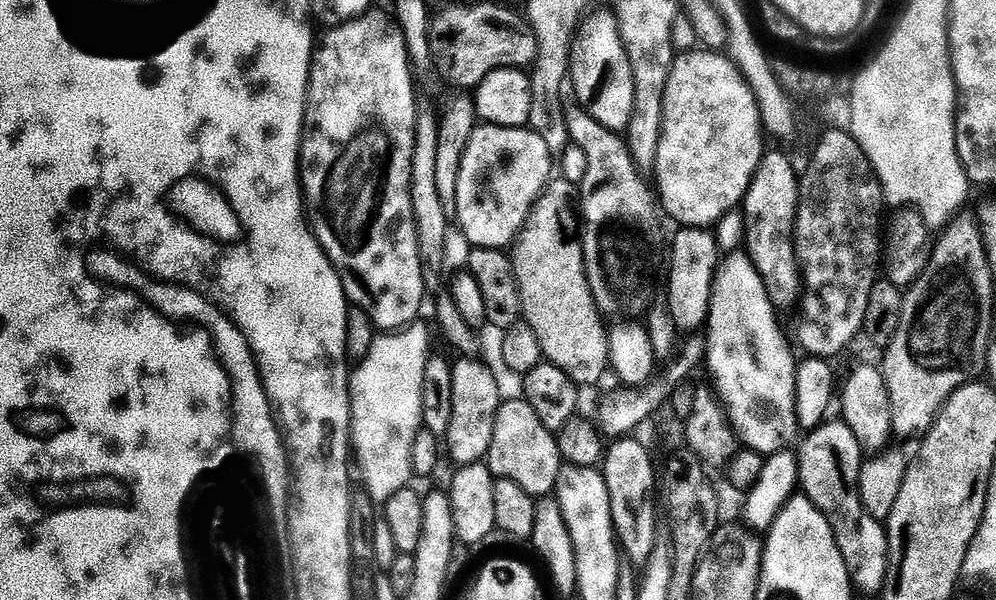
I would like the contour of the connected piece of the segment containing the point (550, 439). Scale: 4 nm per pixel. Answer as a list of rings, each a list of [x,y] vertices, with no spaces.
[[[517,398],[517,400],[505,399],[500,405],[498,414],[494,418],[494,438],[490,442],[486,463],[497,480],[518,482],[518,486],[522,486],[522,490],[526,490],[533,498],[543,498],[555,493],[562,467],[562,457],[557,437],[549,428],[542,426],[542,418],[534,414],[534,406],[530,406],[523,398]]]

